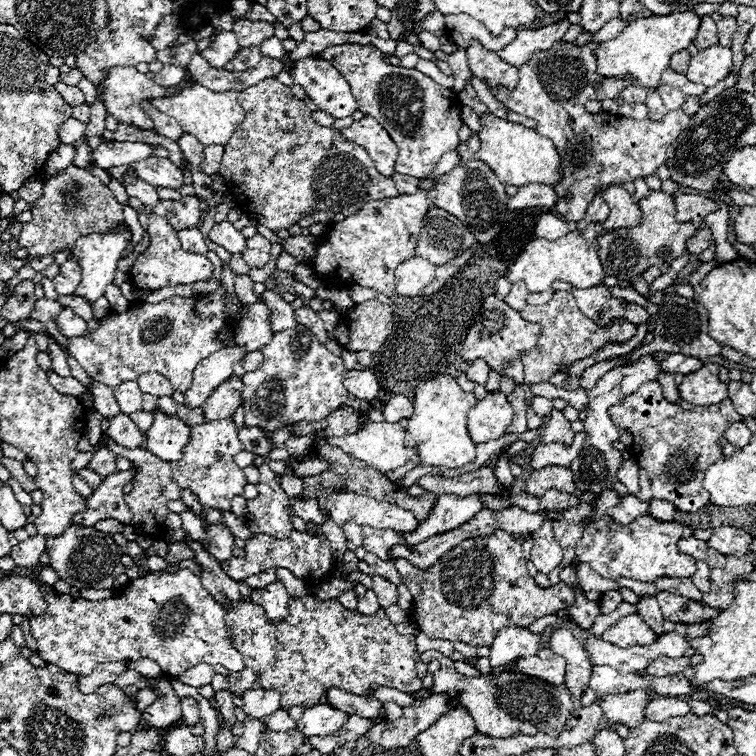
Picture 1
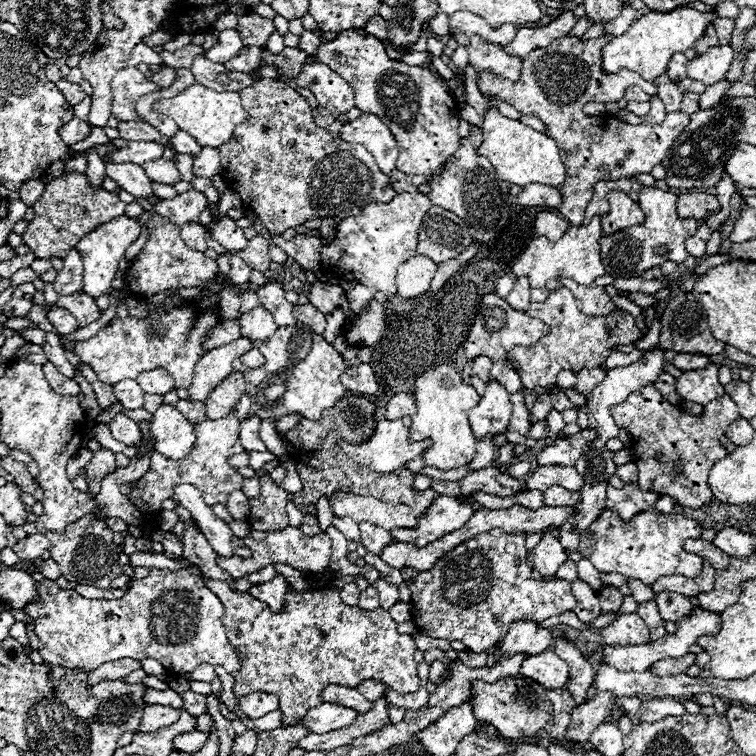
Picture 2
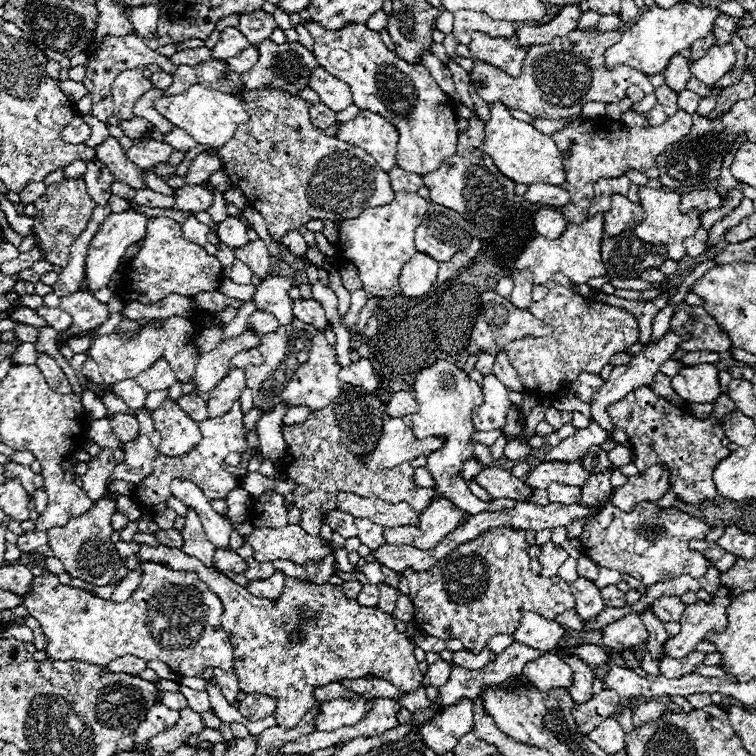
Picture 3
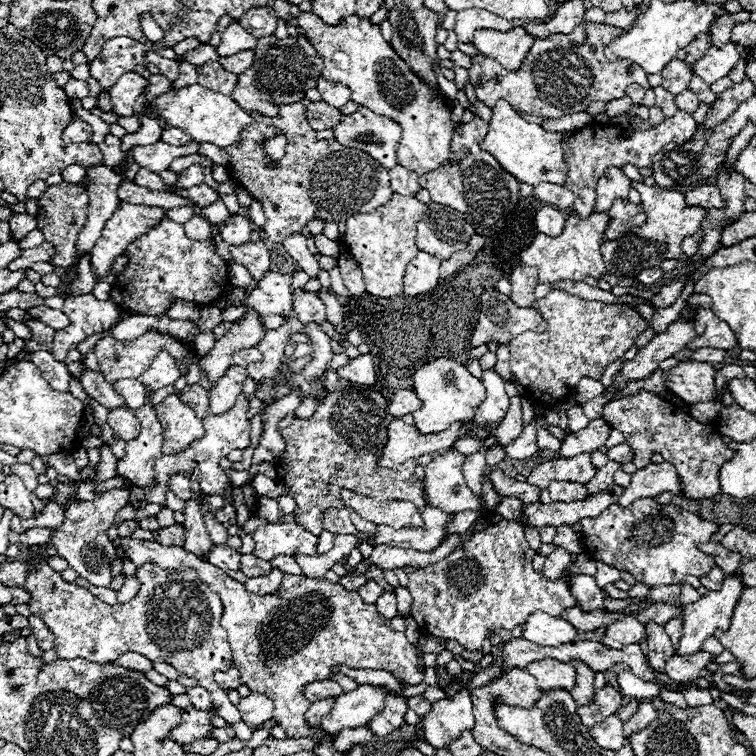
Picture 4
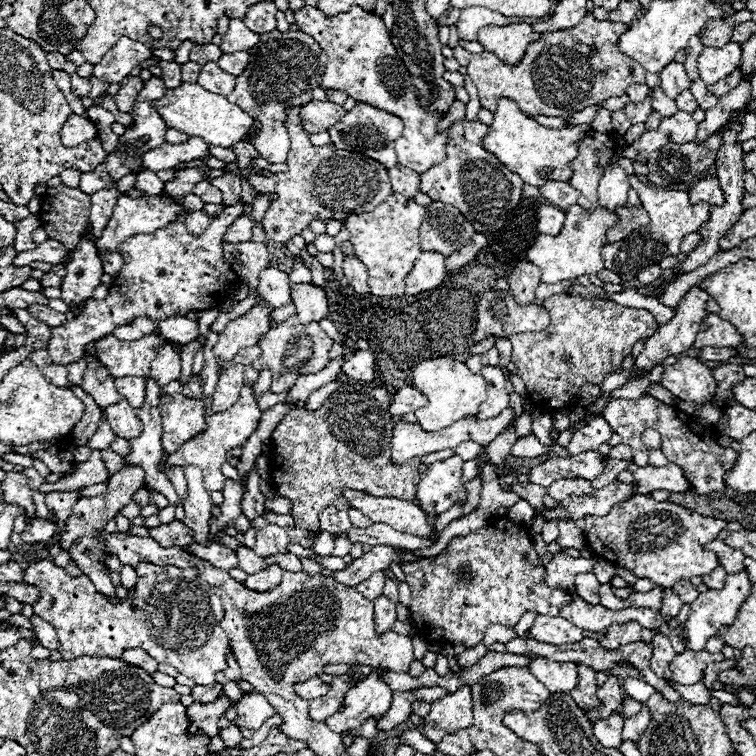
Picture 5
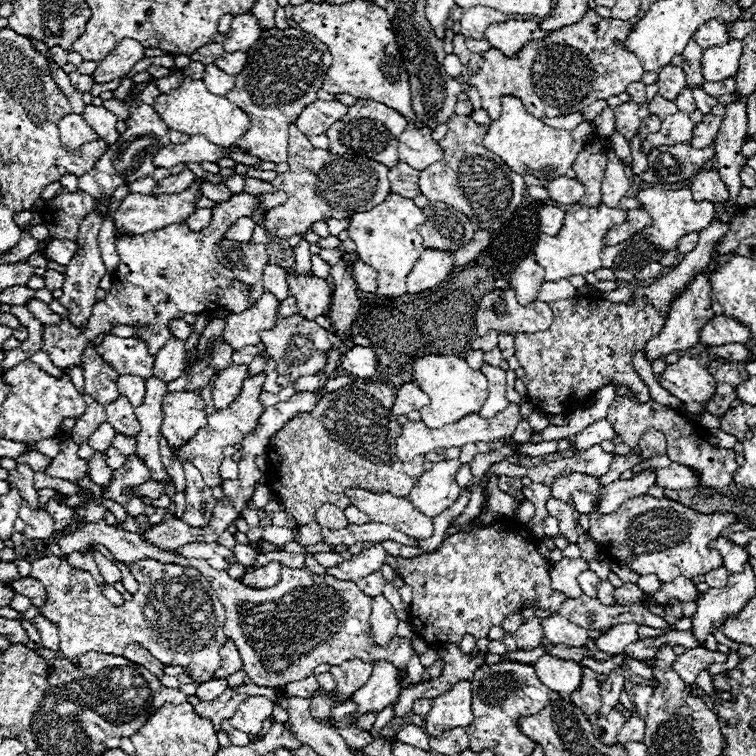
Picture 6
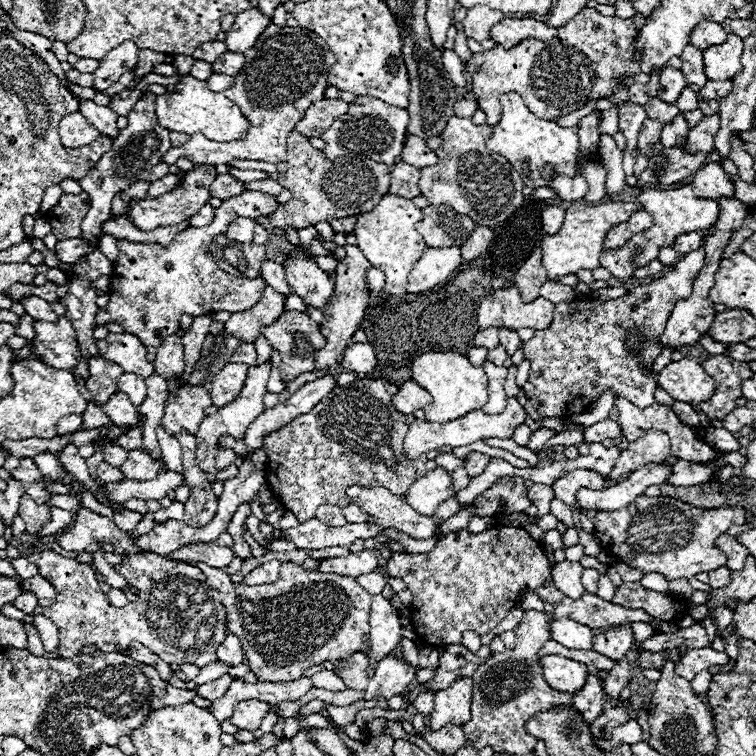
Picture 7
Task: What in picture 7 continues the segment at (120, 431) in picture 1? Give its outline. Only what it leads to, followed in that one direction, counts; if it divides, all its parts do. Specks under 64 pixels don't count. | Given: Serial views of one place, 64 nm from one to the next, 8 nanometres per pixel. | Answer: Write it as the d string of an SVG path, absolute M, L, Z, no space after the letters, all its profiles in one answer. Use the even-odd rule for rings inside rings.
M116 392L114 398L110 398L110 402L102 404L102 410L108 414L108 418L114 426L130 426L130 428L138 426L136 406L122 392Z

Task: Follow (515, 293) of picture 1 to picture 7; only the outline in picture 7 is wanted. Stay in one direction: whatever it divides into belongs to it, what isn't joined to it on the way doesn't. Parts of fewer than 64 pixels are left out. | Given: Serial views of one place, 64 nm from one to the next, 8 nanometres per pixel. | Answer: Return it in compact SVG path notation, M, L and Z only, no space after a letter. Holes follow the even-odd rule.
M536 248L514 274L514 286L518 288L520 298L524 302L532 302L538 298L538 290L546 280L548 280L548 274L540 260L540 248Z

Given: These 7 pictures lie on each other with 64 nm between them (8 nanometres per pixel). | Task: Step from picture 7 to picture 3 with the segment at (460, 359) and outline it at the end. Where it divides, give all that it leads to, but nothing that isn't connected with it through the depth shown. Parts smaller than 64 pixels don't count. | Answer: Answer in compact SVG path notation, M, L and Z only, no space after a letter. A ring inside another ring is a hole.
M438 360L434 366L422 370L416 376L414 382L414 394L420 410L412 416L412 430L416 438L426 438L426 436L438 436L444 438L444 446L434 452L434 458L428 458L426 470L434 476L434 498L446 496L450 498L460 510L466 510L470 514L478 512L488 512L488 510L502 510L502 508L512 508L516 502L514 500L494 500L492 504L486 504L474 496L463 478L460 478L460 470L466 460L474 456L474 444L470 436L474 434L474 426L470 422L472 408L478 406L484 398L482 390L478 388L476 382L472 382L458 366L450 364L448 360Z

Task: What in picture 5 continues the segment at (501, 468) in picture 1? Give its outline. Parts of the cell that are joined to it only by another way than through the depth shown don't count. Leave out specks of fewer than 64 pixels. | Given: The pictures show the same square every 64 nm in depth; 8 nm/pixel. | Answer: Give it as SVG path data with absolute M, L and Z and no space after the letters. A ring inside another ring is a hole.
M528 434L526 438L518 438L518 440L514 442L512 450L510 450L510 454L516 456L516 458L536 458L540 456L540 454L544 454L544 452L548 452L548 448L542 446L542 444L536 440L534 434Z

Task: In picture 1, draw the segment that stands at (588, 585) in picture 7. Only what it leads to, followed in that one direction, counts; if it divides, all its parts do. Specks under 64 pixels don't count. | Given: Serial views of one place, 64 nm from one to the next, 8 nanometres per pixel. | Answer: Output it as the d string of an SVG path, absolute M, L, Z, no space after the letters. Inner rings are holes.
M576 588L576 602L574 602L574 606L568 608L568 612L570 612L572 622L574 622L578 628L588 630L588 628L592 626L594 618L600 614L600 608L598 608L598 602L586 600L584 594L582 594L582 590Z

